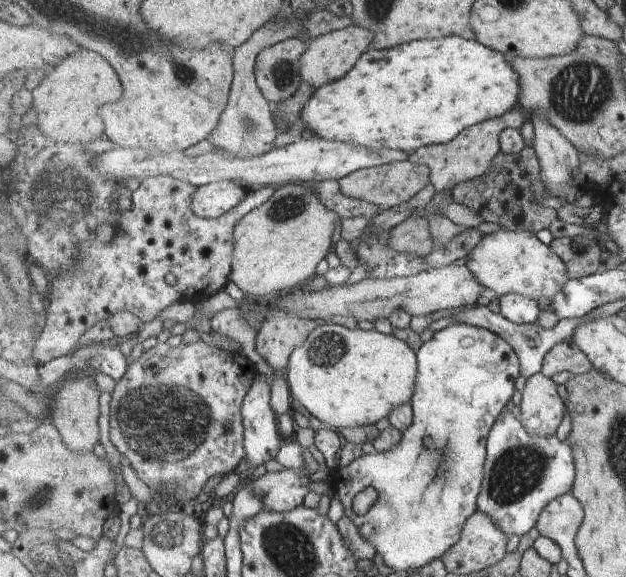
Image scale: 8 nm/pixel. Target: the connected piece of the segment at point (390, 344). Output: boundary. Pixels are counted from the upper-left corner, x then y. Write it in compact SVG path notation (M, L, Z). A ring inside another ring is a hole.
M321 323L304 345L292 351L286 381L293 397L314 418L340 431L378 423L396 408L411 403L418 366L415 349L394 334Z

